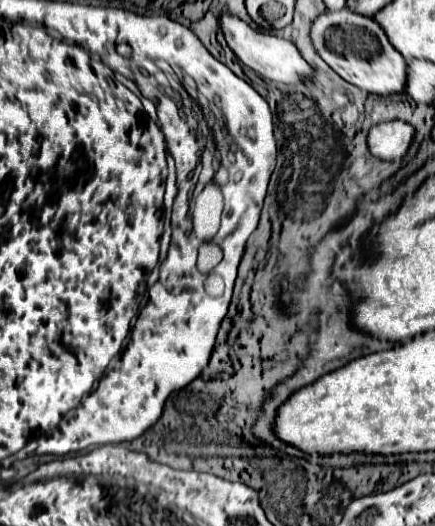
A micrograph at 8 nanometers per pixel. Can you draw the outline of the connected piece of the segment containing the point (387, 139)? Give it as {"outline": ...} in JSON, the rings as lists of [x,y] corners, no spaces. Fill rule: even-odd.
{"outline":[[[386,121],[370,129],[368,147],[374,157],[384,161],[402,159],[414,139],[414,127],[406,121]]]}

